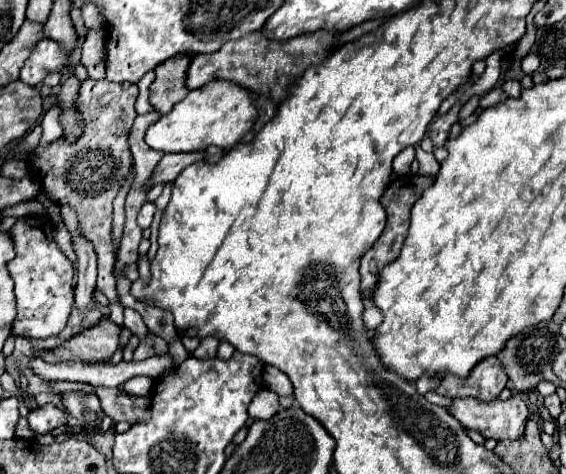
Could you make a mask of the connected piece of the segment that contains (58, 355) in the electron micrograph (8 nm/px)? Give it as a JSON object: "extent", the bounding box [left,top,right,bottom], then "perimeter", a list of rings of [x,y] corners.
{"extent":[35,318,121,362],"perimeter":[[[101,318],[95,326],[75,334],[65,344],[53,350],[37,350],[35,354],[45,362],[81,360],[81,362],[107,362],[119,348],[121,328],[107,318]]]}

